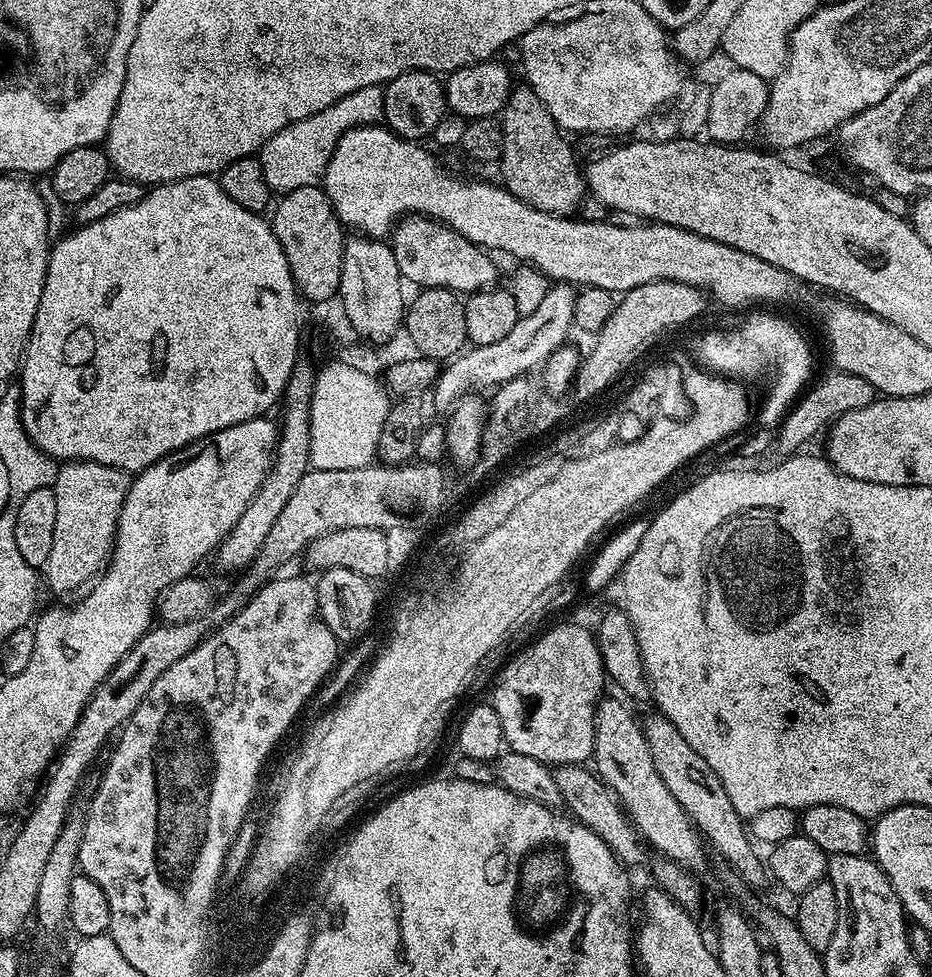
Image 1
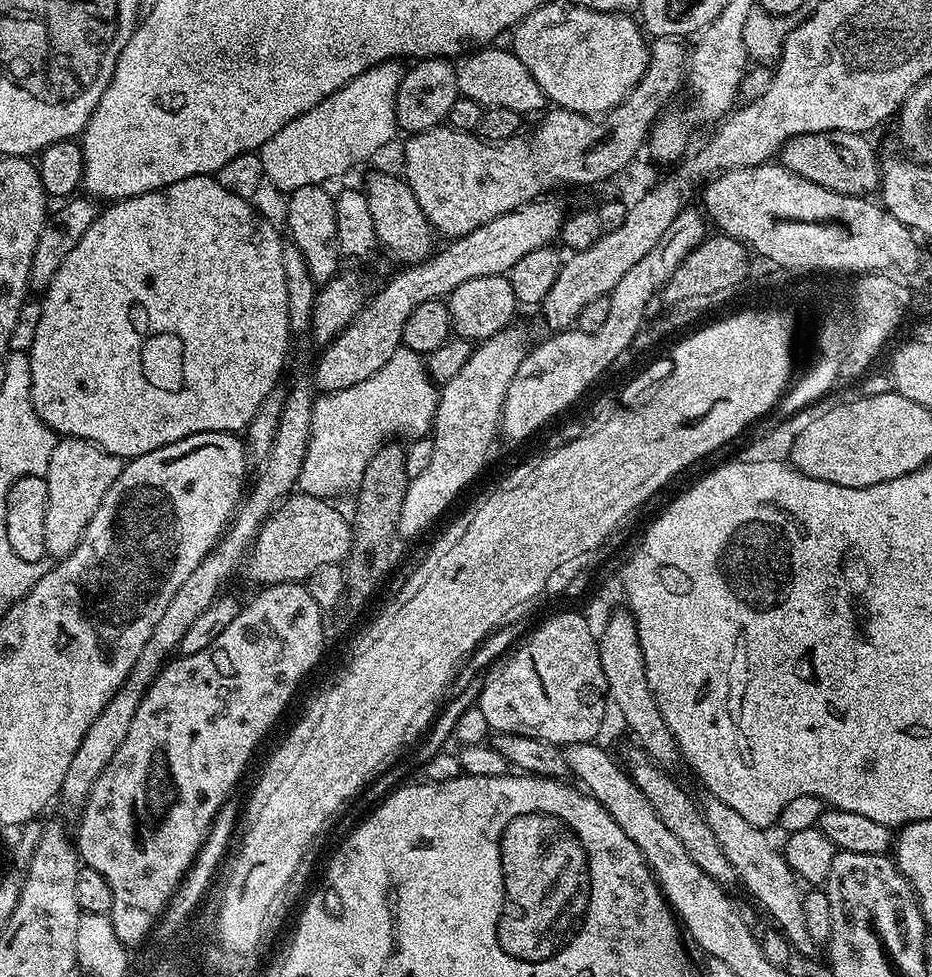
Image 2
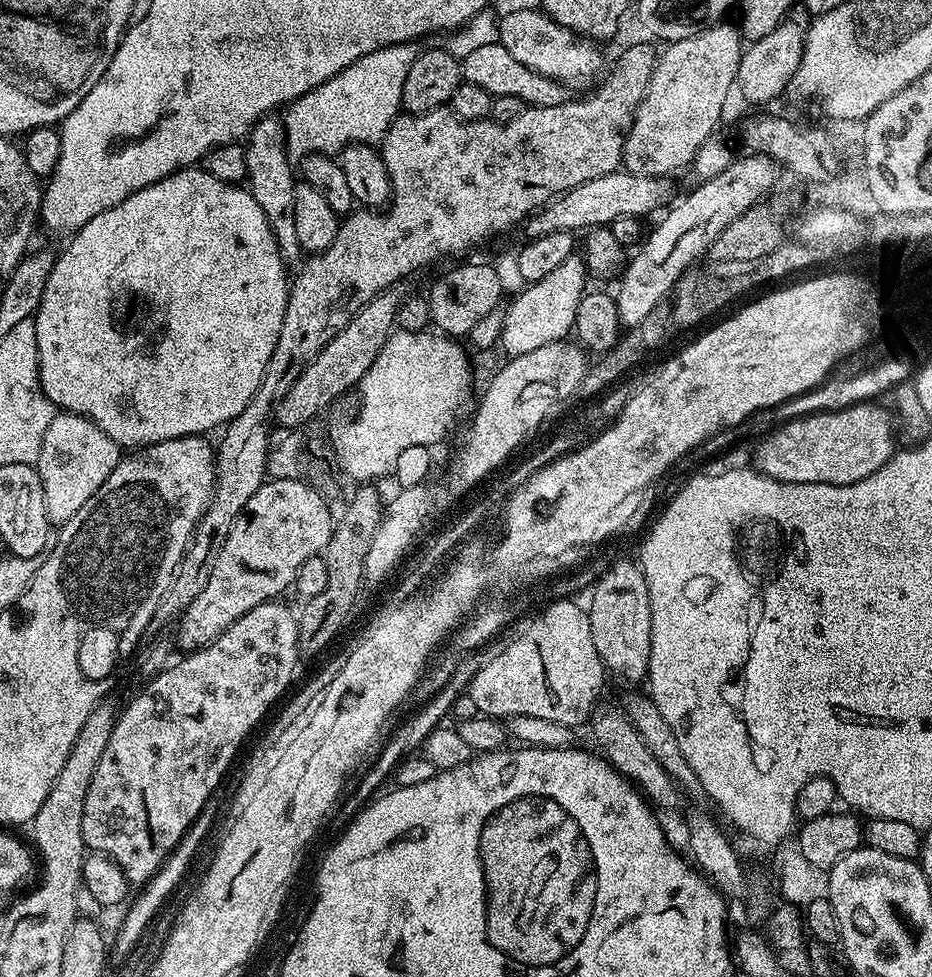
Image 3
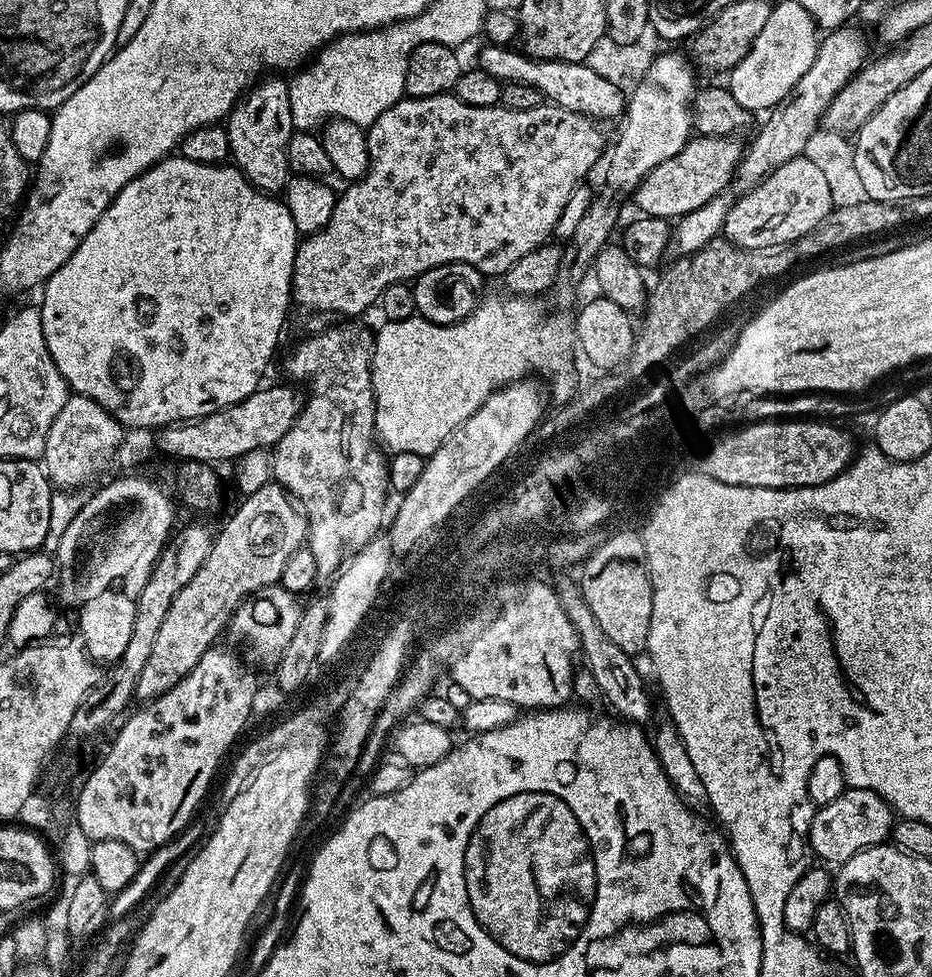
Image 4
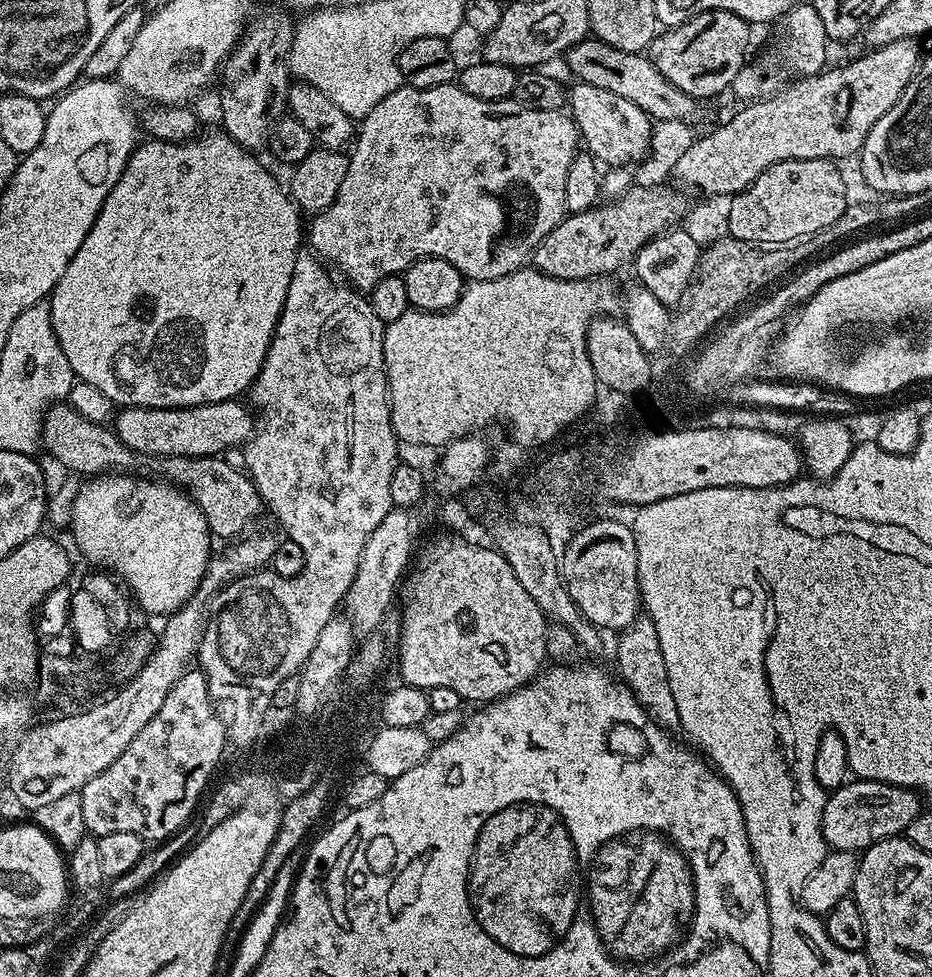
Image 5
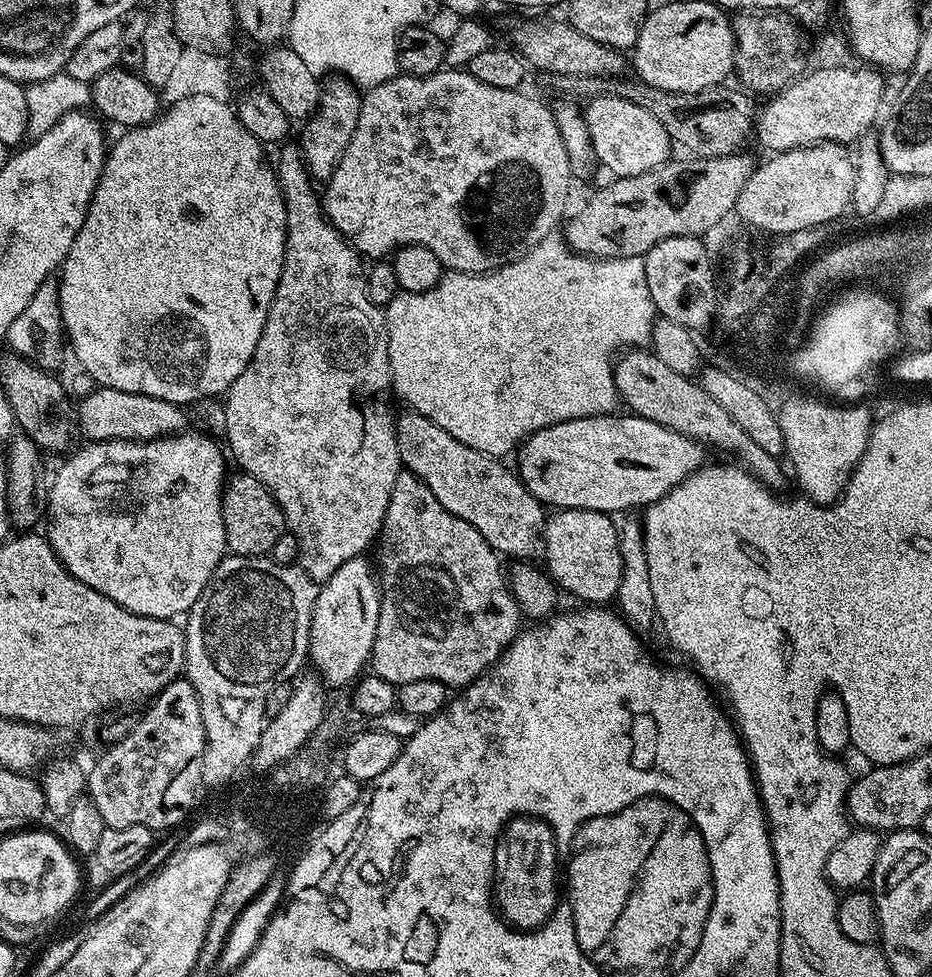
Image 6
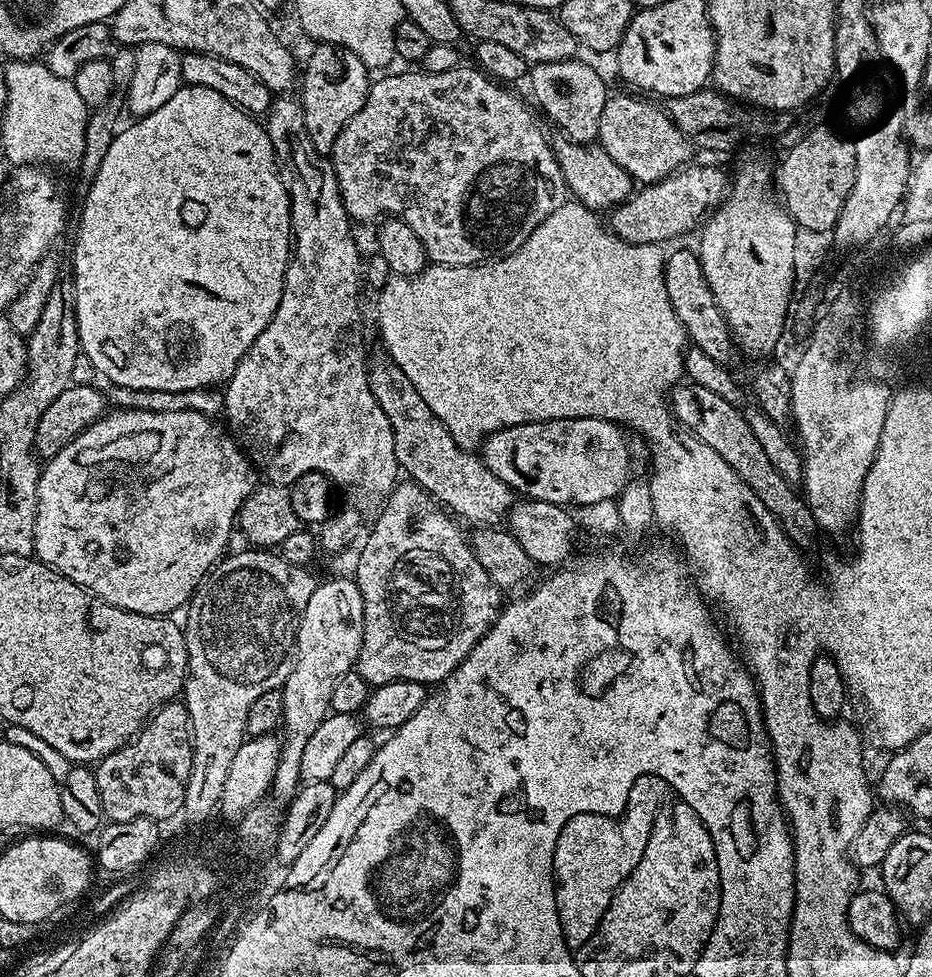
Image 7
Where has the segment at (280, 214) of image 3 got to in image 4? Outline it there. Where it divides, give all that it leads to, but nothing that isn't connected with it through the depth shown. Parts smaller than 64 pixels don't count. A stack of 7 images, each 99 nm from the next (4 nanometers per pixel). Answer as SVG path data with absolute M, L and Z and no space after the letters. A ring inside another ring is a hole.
M261 79L232 107L232 113L226 117L226 127L230 138L230 156L235 167L260 191L269 194L283 193L290 179L288 147L294 131L288 80Z

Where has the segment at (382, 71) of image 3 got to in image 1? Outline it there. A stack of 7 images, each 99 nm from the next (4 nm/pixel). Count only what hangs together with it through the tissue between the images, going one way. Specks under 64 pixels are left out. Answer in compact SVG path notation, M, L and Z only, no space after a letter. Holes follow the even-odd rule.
M366 86L362 90L354 90L354 94L346 94L346 98L334 102L334 106L326 106L326 110L310 118L302 118L269 138L260 147L258 159L273 193L283 194L302 186L319 185L342 134L352 128L376 126L383 121L383 94L383 87Z

